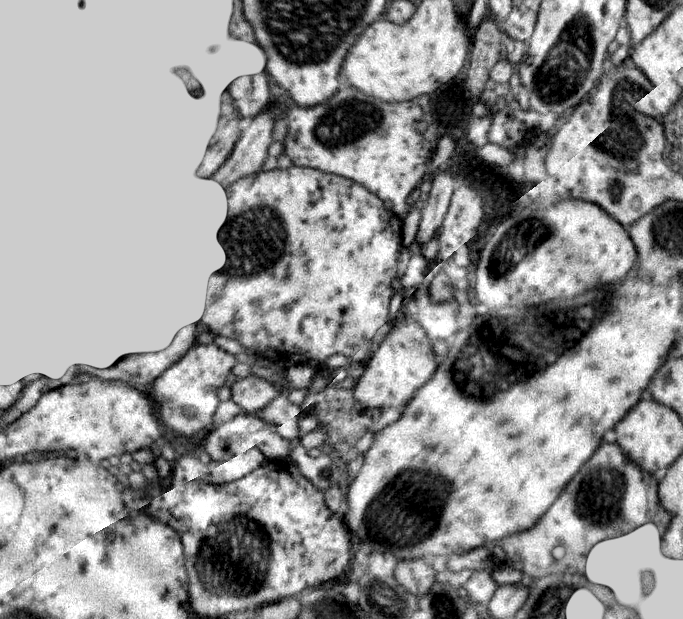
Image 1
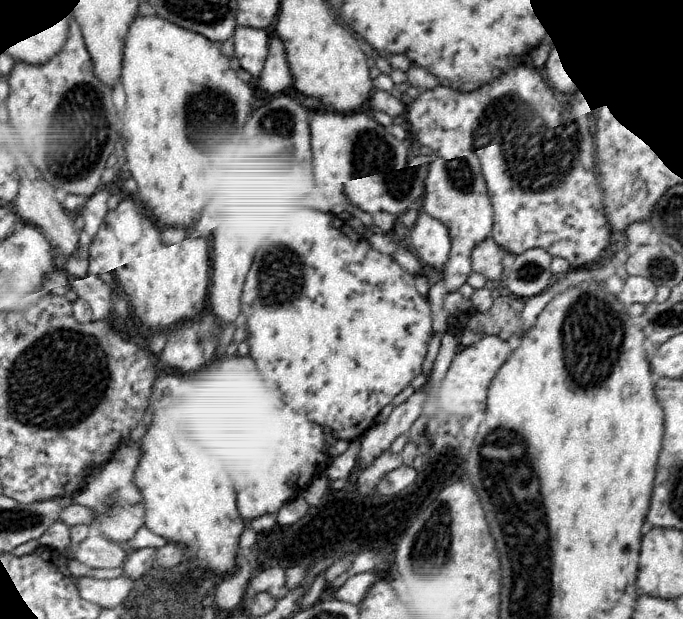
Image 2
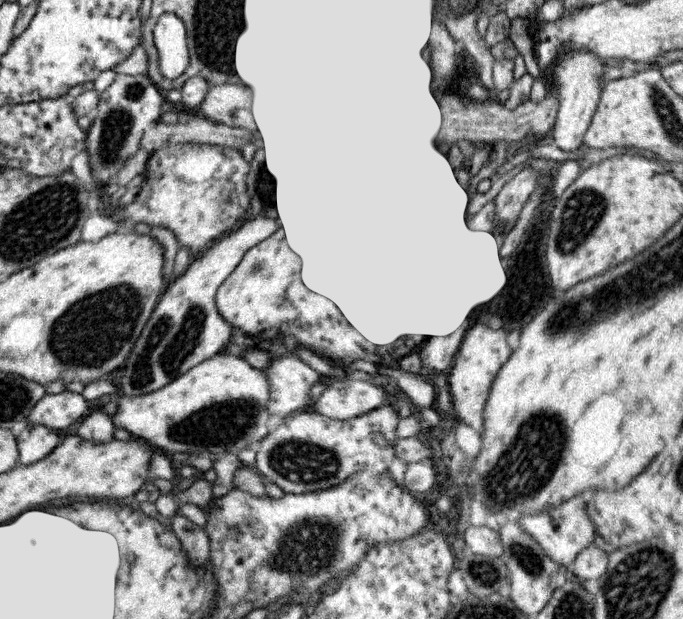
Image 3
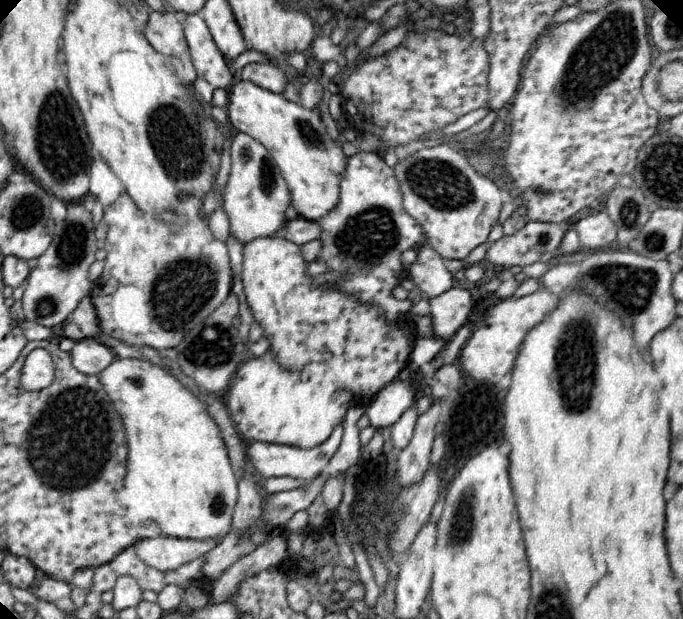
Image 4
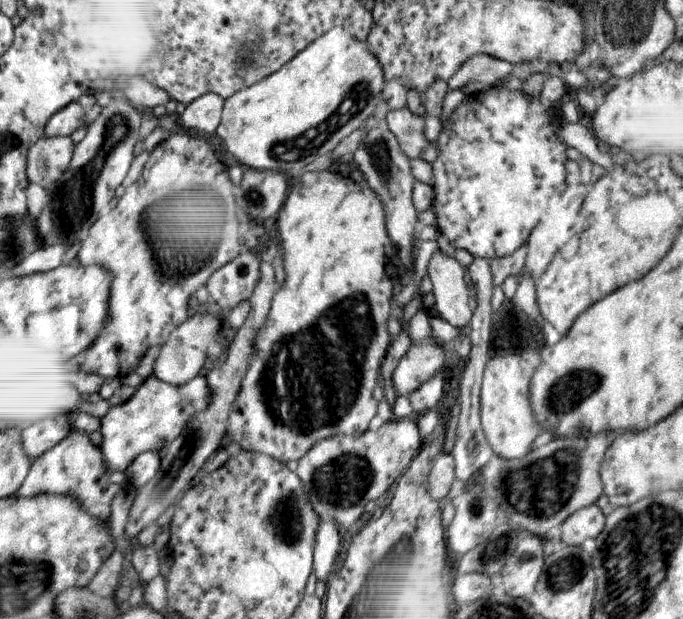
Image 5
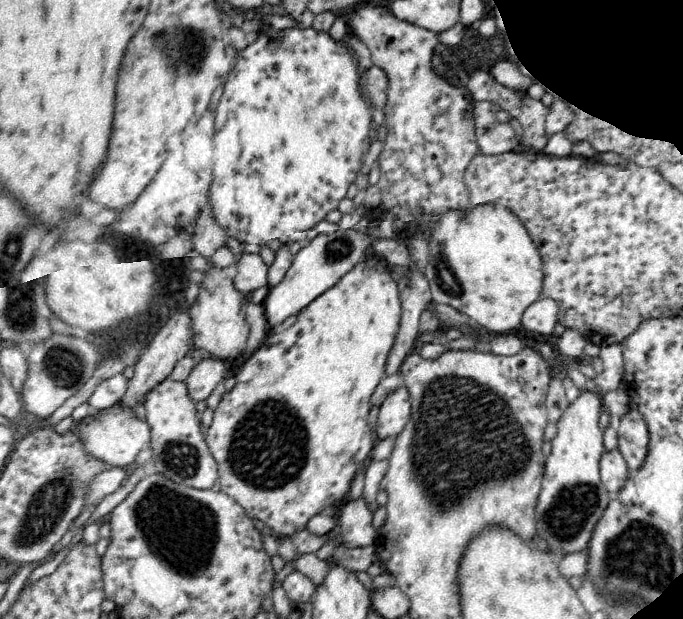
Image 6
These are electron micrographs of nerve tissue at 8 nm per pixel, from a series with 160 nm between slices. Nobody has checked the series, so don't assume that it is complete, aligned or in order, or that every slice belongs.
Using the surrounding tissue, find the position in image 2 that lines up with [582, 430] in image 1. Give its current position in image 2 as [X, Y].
[621, 499]

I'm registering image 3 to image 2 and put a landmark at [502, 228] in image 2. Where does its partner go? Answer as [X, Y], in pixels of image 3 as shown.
[359, 469]

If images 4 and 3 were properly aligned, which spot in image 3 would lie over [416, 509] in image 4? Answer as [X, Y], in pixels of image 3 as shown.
[526, 210]

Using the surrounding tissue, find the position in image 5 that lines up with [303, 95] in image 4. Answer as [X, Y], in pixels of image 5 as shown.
[171, 462]

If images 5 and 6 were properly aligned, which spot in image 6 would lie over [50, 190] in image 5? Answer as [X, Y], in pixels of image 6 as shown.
[598, 484]

